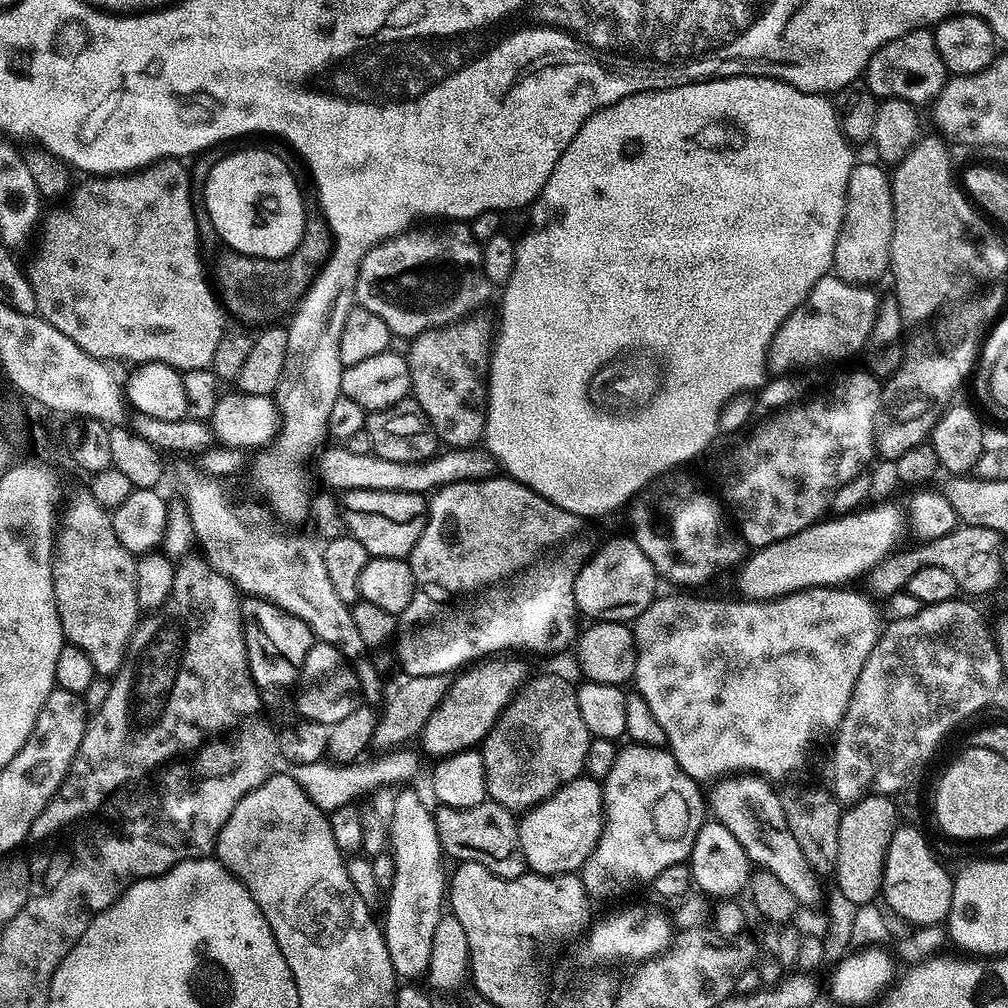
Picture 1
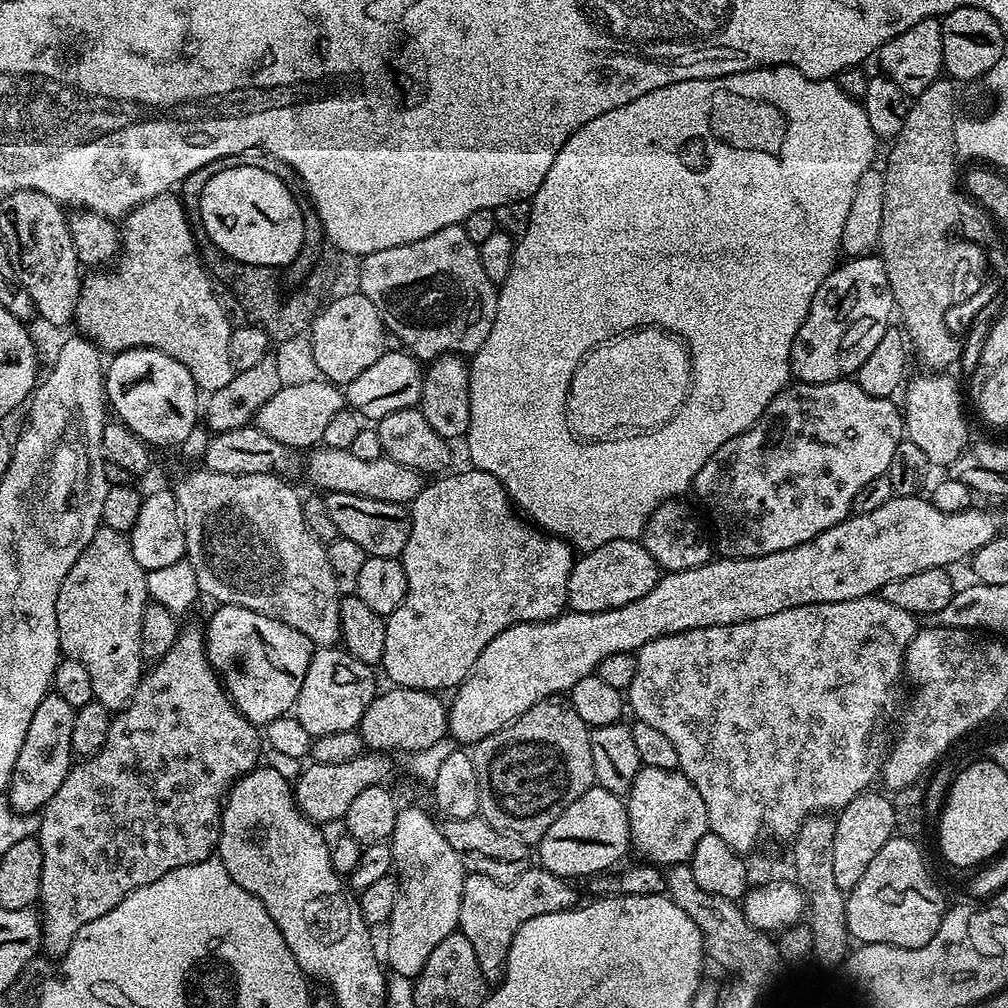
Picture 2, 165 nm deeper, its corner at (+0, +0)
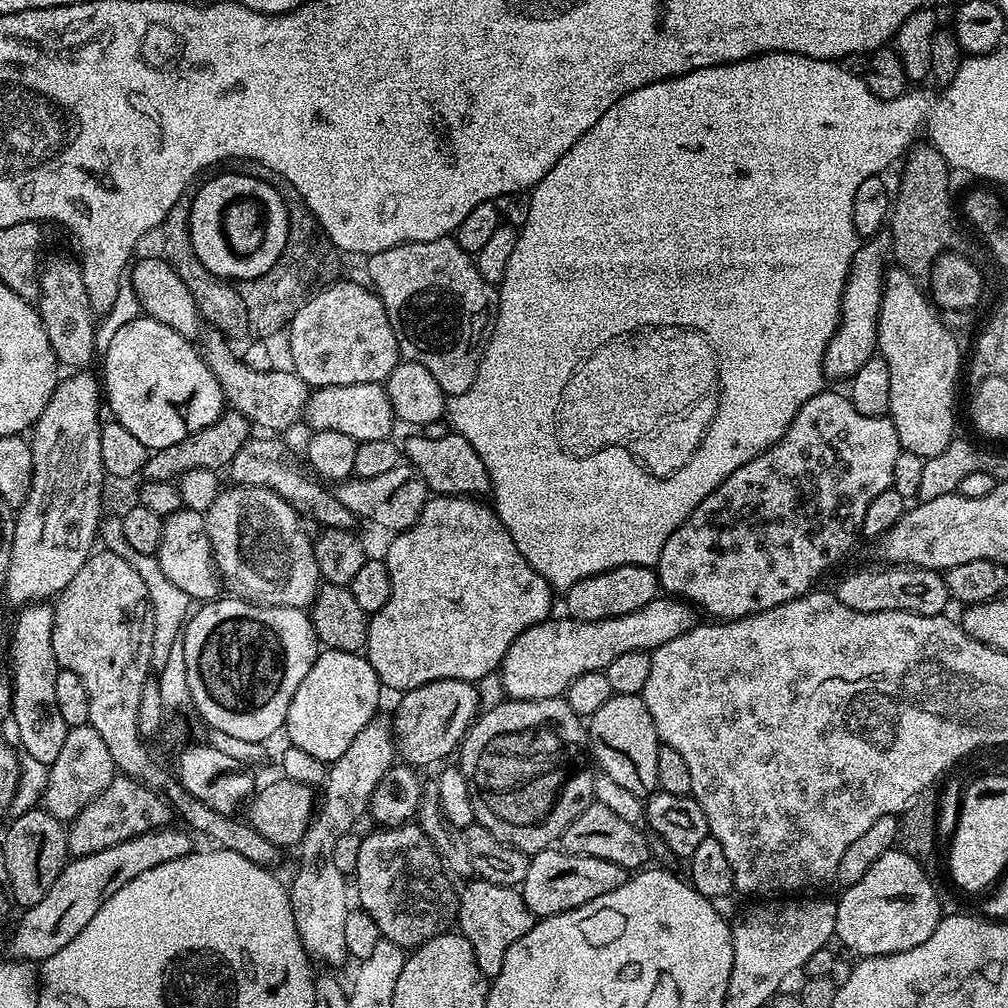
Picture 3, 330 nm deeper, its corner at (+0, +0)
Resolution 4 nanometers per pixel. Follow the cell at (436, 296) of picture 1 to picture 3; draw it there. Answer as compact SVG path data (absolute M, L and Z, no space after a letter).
M443 236L430 242L399 244L390 250L375 252L373 256L367 257L366 264L368 264L368 276L372 279L370 281L371 287L376 295L379 296L380 301L383 302L386 314L390 318L390 326L394 330L394 338L400 347L401 357L404 360L413 360L422 366L426 366L426 370L430 370L430 374L434 374L434 379L438 381L438 386L442 386L445 397L451 398L458 394L466 394L466 390L470 390L470 386L474 382L474 374L478 374L480 359L483 358L488 339L492 336L492 331L496 325L496 310L498 307L497 289L490 282L486 282L486 278L482 278L482 274L478 274L478 266L473 253L462 250L462 246L458 246L458 242L452 236Z

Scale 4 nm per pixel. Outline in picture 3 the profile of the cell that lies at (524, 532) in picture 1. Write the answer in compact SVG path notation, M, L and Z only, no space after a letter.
M433 495L425 502L418 522L414 522L414 526L410 526L405 532L395 533L391 537L392 541L388 544L388 556L386 555L388 573L390 574L390 598L386 598L386 606L382 606L382 610L371 613L366 645L366 655L370 666L374 666L374 674L378 674L381 685L385 689L407 690L429 684L435 680L478 682L482 678L493 675L503 665L506 650L510 650L510 646L514 642L514 638L518 638L518 634L522 634L530 626L541 624L543 620L547 620L553 615L552 596L554 596L554 590L546 582L546 578L542 578L542 574L538 574L530 566L530 562L526 562L526 558L522 558L518 546L514 546L514 538L510 538L506 526L502 526L495 511L487 503L485 503L486 505L480 503L484 502L471 496Z

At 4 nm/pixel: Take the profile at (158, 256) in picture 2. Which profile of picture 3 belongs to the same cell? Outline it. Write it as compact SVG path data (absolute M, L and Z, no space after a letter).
M215 330L205 331L203 340L204 361L208 363L214 378L218 378L218 386L224 391L227 407L233 412L241 412L247 418L249 425L256 427L257 424L260 428L269 428L272 431L269 433L280 434L276 432L286 431L296 419L299 421L303 417L304 408L308 405L310 389L295 372L250 370L250 366L246 366L237 353L236 356L232 353L233 345L223 334Z

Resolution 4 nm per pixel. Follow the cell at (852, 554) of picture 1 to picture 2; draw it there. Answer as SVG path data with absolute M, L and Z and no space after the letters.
M893 495L892 500L886 502L886 506L878 506L878 510L870 510L870 514L862 514L861 516L855 514L849 515L847 520L843 520L840 524L835 524L830 530L826 530L822 534L810 538L810 542L802 542L798 546L790 546L790 550L778 550L774 554L762 554L754 558L713 558L709 560L708 563L698 566L697 568L682 570L681 572L669 572L661 575L659 582L654 586L654 590L650 590L650 594L642 594L642 598L638 598L634 602L626 602L626 606L618 606L617 608L611 608L605 612L569 611L567 614L556 616L553 620L543 620L537 624L515 624L506 630L502 630L502 634L498 634L498 638L494 638L490 641L486 646L486 650L482 650L482 654L478 654L478 662L476 663L476 667L473 668L472 673L455 689L454 695L456 695L456 697L450 700L448 704L448 731L451 739L455 741L457 745L475 746L482 738L486 738L490 734L502 730L507 724L514 723L518 717L522 714L526 714L526 710L530 710L538 701L556 698L561 694L571 693L576 683L582 678L593 675L597 666L602 662L602 658L610 658L610 654L622 654L623 652L635 654L639 652L642 646L646 646L646 642L650 642L654 638L662 638L663 636L678 634L686 630L705 628L706 626L726 626L727 624L737 624L738 622L750 622L754 618L767 618L770 614L782 614L782 610L790 610L794 606L846 602L847 600L857 600L863 596L871 596L879 593L886 586L886 582L894 582L894 578L906 578L906 574L918 574L922 570L930 570L931 568L948 568L949 566L953 566L952 564L958 563L959 560L967 561L973 552L977 552L979 548L986 546L986 542L990 542L997 534L996 516L992 512L987 512L984 508L969 506L962 512L943 512L936 508L931 499L925 498L923 495Z

